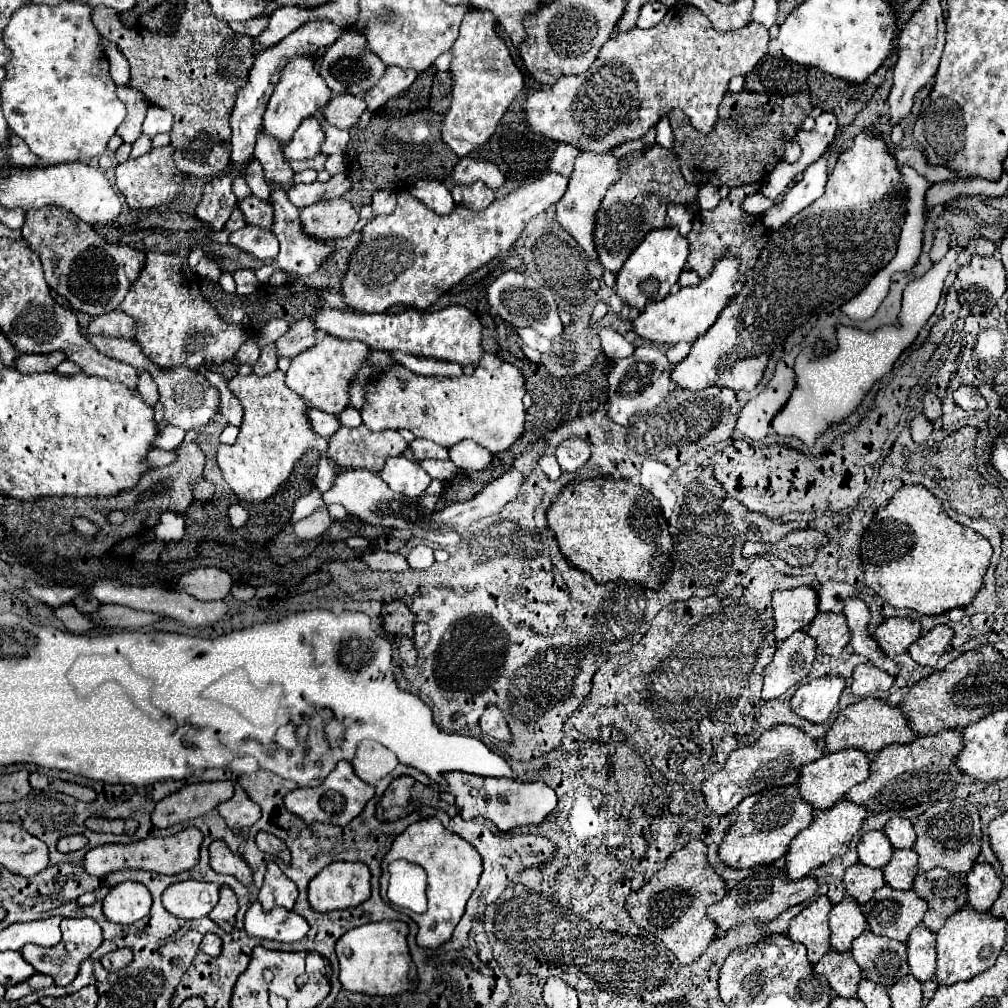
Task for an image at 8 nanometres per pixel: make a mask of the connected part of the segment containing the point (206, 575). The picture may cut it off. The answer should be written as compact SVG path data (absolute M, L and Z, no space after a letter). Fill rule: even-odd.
M203 567L203 569L193 569L189 573L185 573L179 583L177 589L193 595L195 599L201 601L219 601L225 599L231 591L231 575L217 569L217 567Z

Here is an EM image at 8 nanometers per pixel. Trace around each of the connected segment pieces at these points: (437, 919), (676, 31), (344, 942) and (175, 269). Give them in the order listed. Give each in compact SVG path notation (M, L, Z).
M423 819L409 825L391 845L385 861L407 859L419 863L429 875L429 909L423 915L409 913L411 919L417 923L417 945L419 947L439 947L451 939L453 929L457 927L465 903L471 897L473 889L477 887L477 879L481 873L481 855L459 835L447 831L437 819Z
M693 5L671 7L669 13L665 15L665 19L663 19L659 25L651 27L651 29L639 29L639 27L635 27L635 29L631 29L631 31L627 31L627 33L613 35L613 37L601 47L601 51L599 51L599 55L597 55L593 67L591 67L589 71L585 71L585 75L561 77L553 87L539 89L539 91L531 91L531 93L527 95L527 105L525 105L527 121L529 121L529 125L531 125L531 129L533 129L535 133L541 133L541 135L545 135L545 137L549 137L549 139L553 139L553 141L577 143L577 145L581 145L581 149L585 149L585 151L607 151L607 147L615 147L615 145L621 145L621 143L627 143L627 141L633 141L633 139L641 139L641 137L651 129L651 125L655 125L655 123L657 123L663 115L667 115L671 109L681 109L681 111L685 111L685 113L689 115L689 119L691 119L691 123L693 123L693 127L695 127L697 131L709 133L711 127L713 127L713 123L717 121L717 107L719 107L719 103L721 103L721 99L723 99L723 93L727 91L729 79L731 79L733 75L747 75L747 73L755 67L755 63L767 53L767 43L769 43L769 33L767 33L767 29L765 29L761 23L755 23L755 21L753 21L753 23L749 23L747 27L743 27L741 31L731 31L731 33L721 35L721 33L713 31L709 19L707 19L697 7L693 7Z
M371 921L347 931L337 941L339 981L353 993L397 995L417 987L417 973L407 949L407 925L403 921Z
M147 253L147 265L119 309L137 319L139 329L135 341L159 367L185 365L199 369L203 361L221 363L233 357L247 339L239 325L227 325L217 317L215 309L203 299L197 275L189 269L187 259L177 255Z

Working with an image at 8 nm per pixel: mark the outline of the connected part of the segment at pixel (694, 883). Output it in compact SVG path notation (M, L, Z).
M691 839L683 849L671 853L665 867L649 883L627 897L625 909L637 925L651 929L675 953L679 963L689 965L713 943L717 925L709 919L707 907L723 899L725 893L725 879L709 865L707 845L701 839Z

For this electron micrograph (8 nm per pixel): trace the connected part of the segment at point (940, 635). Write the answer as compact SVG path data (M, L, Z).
M937 625L931 631L925 631L917 643L909 647L911 657L923 667L935 667L937 659L947 651L953 639L953 629L949 625Z

